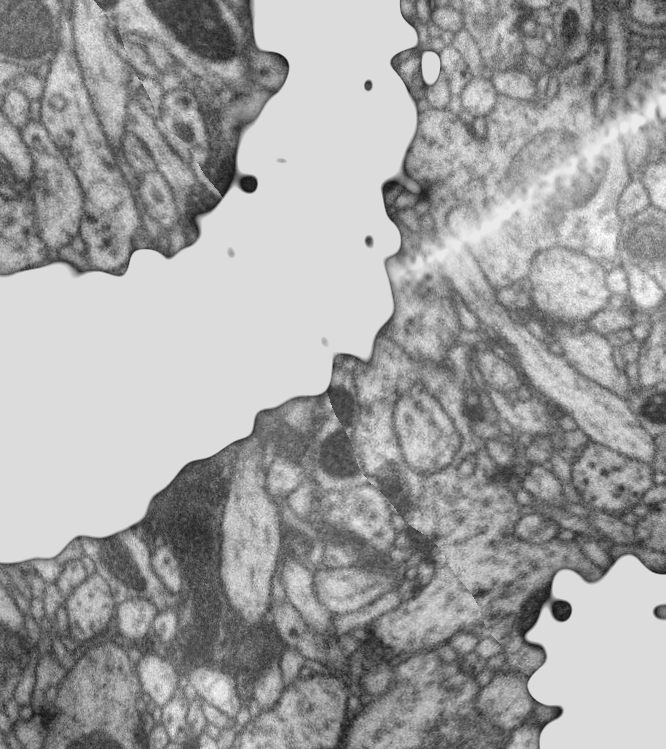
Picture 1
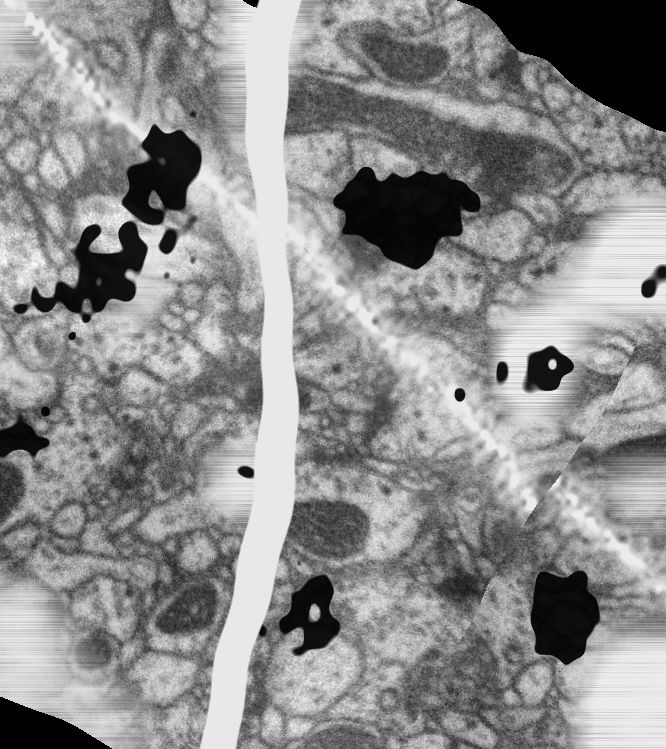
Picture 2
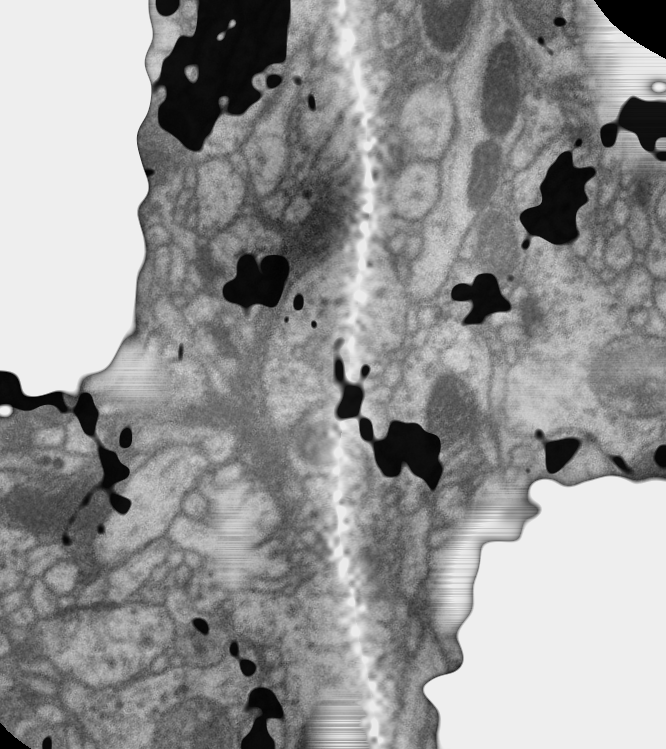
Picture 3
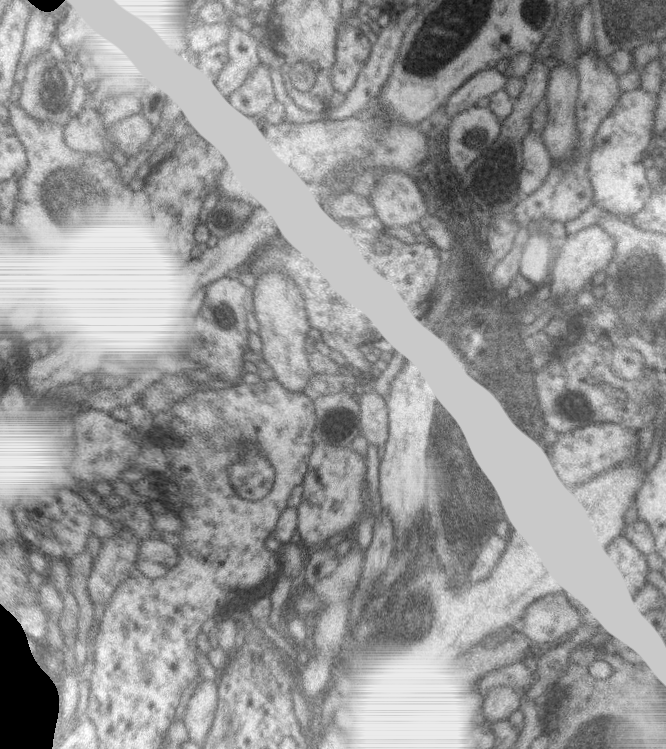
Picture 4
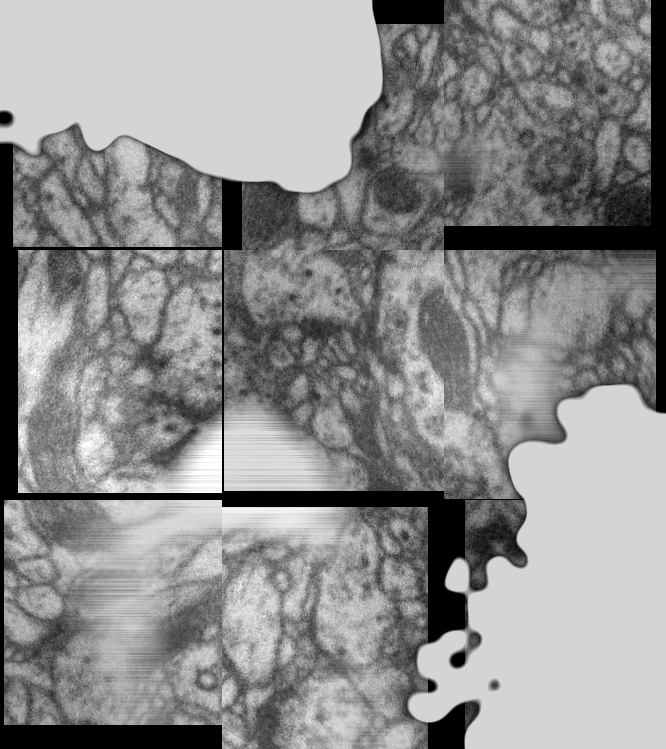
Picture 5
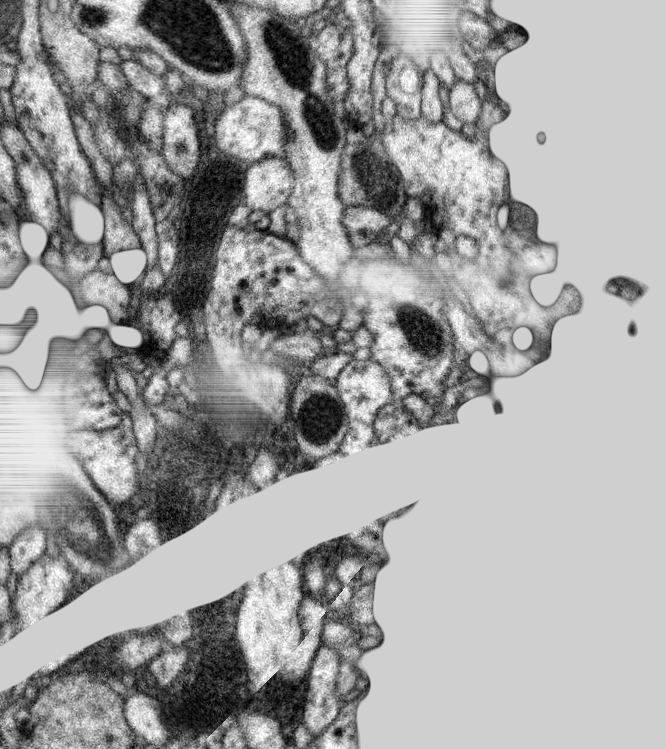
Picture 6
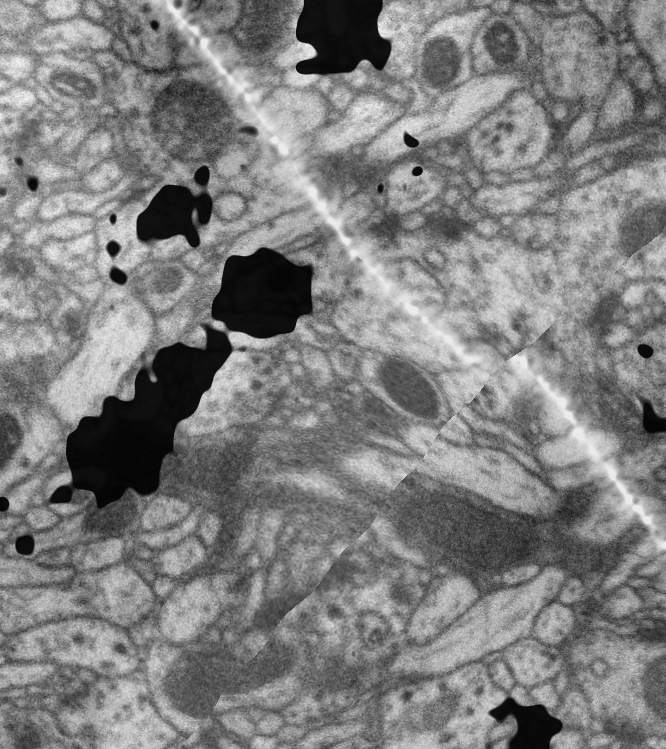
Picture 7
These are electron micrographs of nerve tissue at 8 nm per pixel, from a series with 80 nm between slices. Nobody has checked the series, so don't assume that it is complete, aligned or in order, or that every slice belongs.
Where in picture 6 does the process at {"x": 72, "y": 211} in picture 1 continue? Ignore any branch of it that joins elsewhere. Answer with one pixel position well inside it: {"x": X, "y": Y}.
{"x": 40, "y": 192}

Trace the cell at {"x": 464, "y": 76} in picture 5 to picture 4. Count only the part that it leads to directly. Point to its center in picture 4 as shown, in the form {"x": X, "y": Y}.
{"x": 85, "y": 134}

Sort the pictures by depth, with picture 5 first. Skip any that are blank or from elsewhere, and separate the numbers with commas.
5, 2, 3, 6, 1, 7, 4

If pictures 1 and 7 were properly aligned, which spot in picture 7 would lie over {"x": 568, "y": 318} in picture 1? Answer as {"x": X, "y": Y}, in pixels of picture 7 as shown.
{"x": 326, "y": 127}

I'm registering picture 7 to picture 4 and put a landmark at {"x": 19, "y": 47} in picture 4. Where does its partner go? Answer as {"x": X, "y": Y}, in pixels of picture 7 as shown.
{"x": 46, "y": 49}

